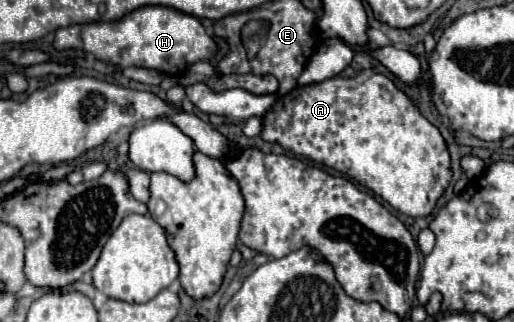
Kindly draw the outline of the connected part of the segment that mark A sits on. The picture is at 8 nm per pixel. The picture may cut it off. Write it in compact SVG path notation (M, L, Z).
M362 70L352 78L336 76L318 84L296 86L276 100L276 104L262 116L262 124L264 128L260 138L264 142L278 144L298 156L322 162L328 168L350 176L386 200L392 208L408 216L428 216L452 178L450 156L440 130L420 114L408 94L404 94L388 76L376 70Z

